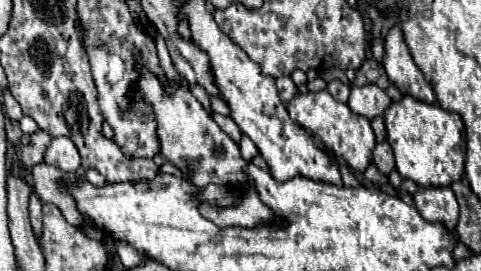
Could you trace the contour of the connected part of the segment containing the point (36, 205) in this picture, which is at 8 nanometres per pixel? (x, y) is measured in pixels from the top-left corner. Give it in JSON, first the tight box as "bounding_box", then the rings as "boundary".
{"bounding_box":[29,192,41,234],"boundary":[[[37,192],[31,194],[31,208],[29,208],[29,216],[31,216],[31,226],[35,230],[35,234],[39,234],[41,230],[41,200],[37,196]]]}

